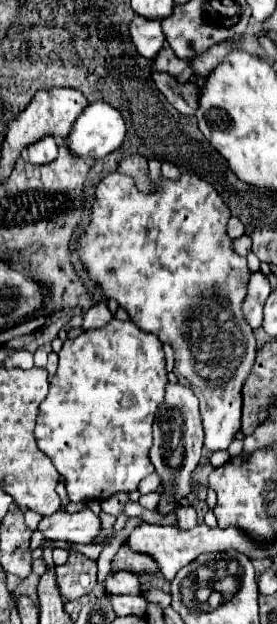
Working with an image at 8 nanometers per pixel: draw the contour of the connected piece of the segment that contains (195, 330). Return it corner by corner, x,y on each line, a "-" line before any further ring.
189,171
181,173
175,181
161,177
159,183
153,183
153,193
141,193
129,175
109,173
95,189
91,221
77,241
77,253
89,279
93,279
109,299
117,299
137,327
173,347
173,371
179,383
189,387
199,399
205,447
209,451
227,449
241,429
241,389
257,355
253,329
243,315
249,265
247,257
237,255
231,247
227,235
229,217
231,211
219,191

